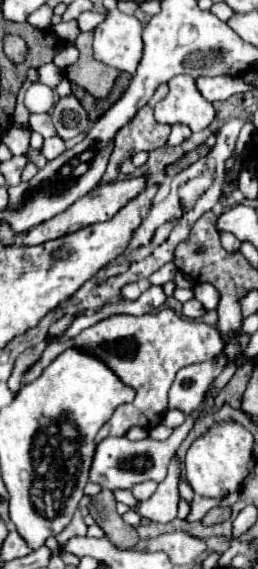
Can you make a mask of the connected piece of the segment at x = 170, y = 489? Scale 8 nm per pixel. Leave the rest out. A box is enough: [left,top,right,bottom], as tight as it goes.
[135,457,181,523]

